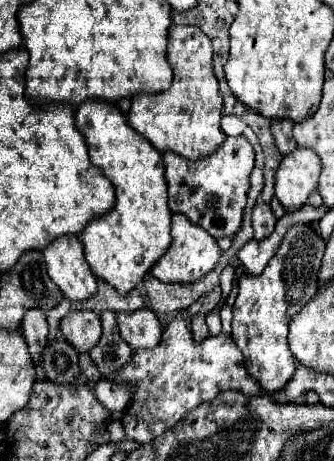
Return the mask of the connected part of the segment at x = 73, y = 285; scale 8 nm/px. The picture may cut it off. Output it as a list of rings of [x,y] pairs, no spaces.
[[[65,234],[41,250],[51,280],[59,286],[65,298],[85,300],[97,290],[97,280],[83,256],[81,240],[75,234]]]

